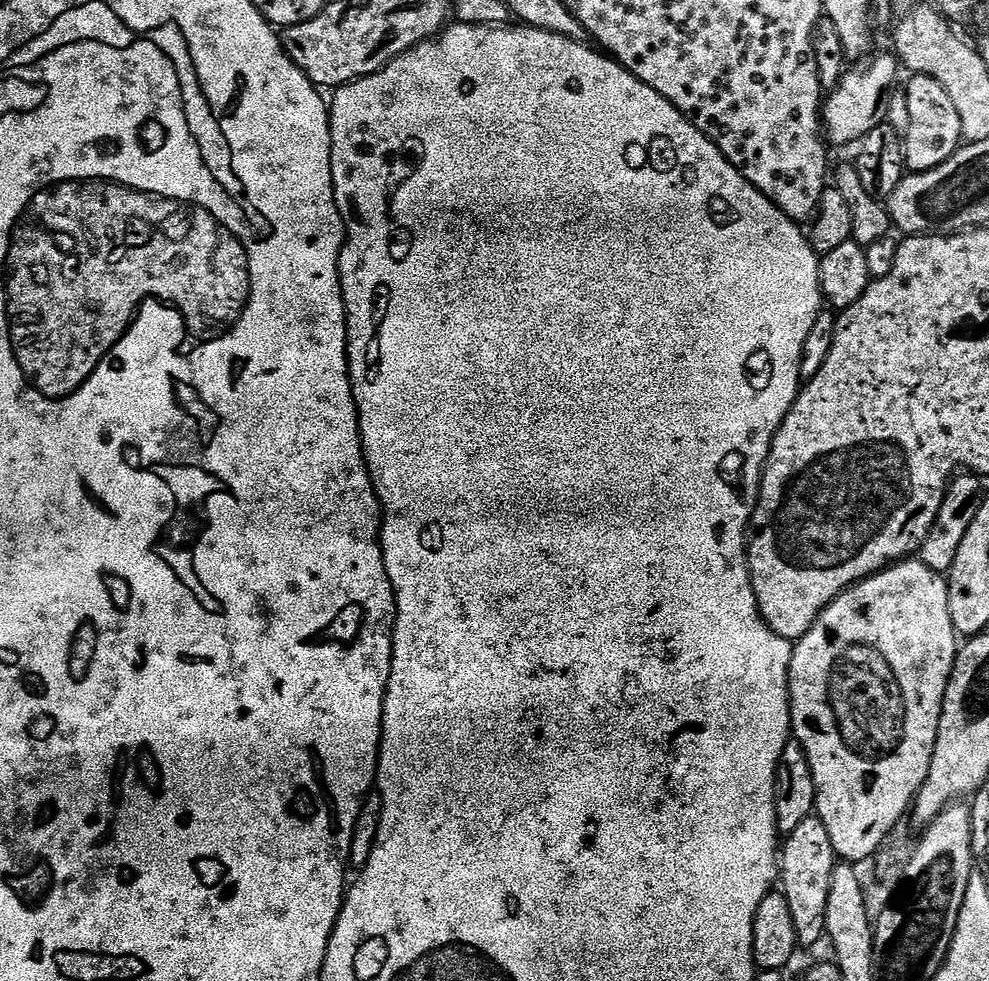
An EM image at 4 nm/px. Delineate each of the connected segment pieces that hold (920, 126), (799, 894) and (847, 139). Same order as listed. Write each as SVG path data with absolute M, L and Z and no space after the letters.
M919 74L906 85L910 106L910 130L902 133L904 162L908 172L925 172L946 162L962 144L962 118L950 102L950 94L942 90L942 82Z
M818 815L804 819L792 832L783 837L778 852L778 888L790 906L790 918L794 918L796 943L801 949L812 948L826 936L826 906L830 902L830 882L838 857L834 842L830 842L830 830Z
M873 55L871 58L849 67L845 71L843 78L840 79L840 85L827 93L826 99L822 104L822 132L829 145L852 143L852 145L855 145L857 142L863 140L864 136L870 130L874 130L876 124L881 123L882 117L886 112L888 98L897 87L896 75L902 72L902 68L895 55L875 56Z

